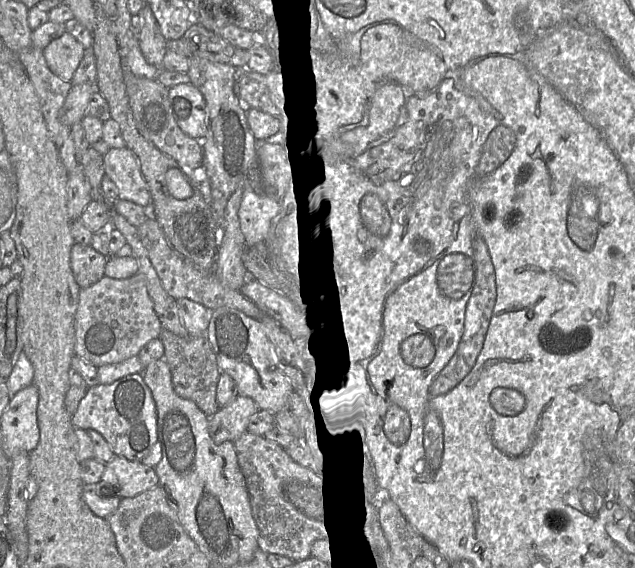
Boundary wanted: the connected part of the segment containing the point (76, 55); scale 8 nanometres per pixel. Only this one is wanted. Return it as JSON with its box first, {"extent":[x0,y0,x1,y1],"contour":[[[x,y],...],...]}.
{"extent":[43,31,85,82],"contour":[[[65,31],[48,44],[43,53],[49,69],[62,80],[70,82],[84,56],[85,48]]]}

